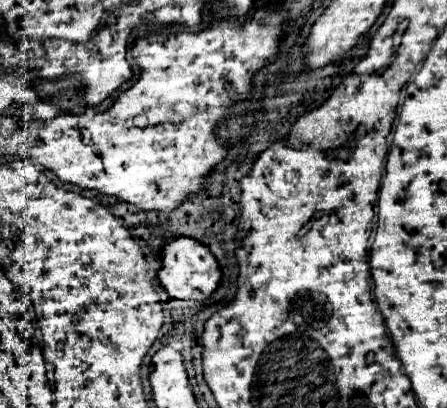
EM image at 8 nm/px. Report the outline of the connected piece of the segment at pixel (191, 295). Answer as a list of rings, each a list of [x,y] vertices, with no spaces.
[[[190,237],[172,239],[164,245],[160,257],[162,257],[162,269],[158,273],[158,279],[162,287],[168,291],[168,295],[174,299],[206,301],[222,281],[222,271],[216,257],[210,253],[206,245],[202,245],[196,239],[190,239]]]

